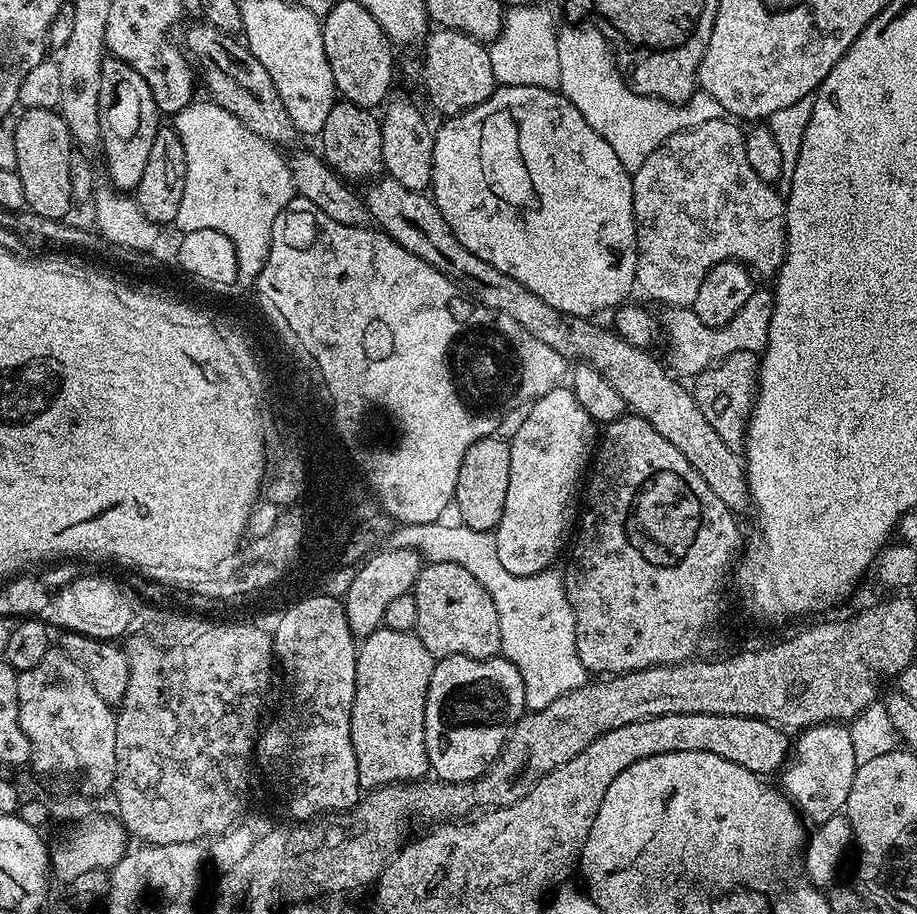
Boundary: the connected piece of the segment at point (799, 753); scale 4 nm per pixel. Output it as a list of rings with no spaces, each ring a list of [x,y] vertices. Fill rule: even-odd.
[[[843,723],[820,724],[816,728],[806,728],[795,737],[794,747],[790,752],[790,759],[782,769],[784,784],[782,791],[796,806],[797,812],[805,821],[813,820],[813,825],[818,826],[826,822],[831,816],[837,815],[847,805],[850,786],[854,782],[857,762],[854,756],[854,747],[849,729]]]

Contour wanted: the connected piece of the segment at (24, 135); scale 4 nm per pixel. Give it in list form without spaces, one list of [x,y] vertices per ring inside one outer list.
[[[24,108],[16,120],[17,126],[12,132],[16,159],[14,171],[22,184],[27,211],[47,220],[63,221],[74,205],[70,178],[74,142],[64,117],[50,108]]]

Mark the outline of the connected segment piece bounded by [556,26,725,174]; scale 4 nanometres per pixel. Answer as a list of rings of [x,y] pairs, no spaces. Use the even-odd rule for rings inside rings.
[[[568,26],[572,28],[561,27],[556,33],[558,42],[558,70],[560,71],[559,91],[566,97],[572,105],[590,122],[590,126],[606,142],[610,142],[610,150],[618,154],[618,162],[629,172],[634,173],[676,132],[684,128],[693,128],[702,126],[702,122],[719,120],[725,115],[724,108],[714,102],[710,94],[700,90],[693,95],[692,99],[681,104],[670,104],[667,100],[660,100],[657,96],[640,96],[633,88],[628,87],[627,80],[624,79],[615,59],[613,49],[610,47],[607,38],[602,35],[600,29],[595,26],[589,28],[580,28],[584,26]]]

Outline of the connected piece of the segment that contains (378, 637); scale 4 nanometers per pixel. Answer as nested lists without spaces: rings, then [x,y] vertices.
[[[381,626],[369,636],[363,637],[356,654],[356,689],[350,718],[350,734],[354,758],[358,762],[361,789],[382,788],[386,784],[411,782],[429,775],[424,741],[424,715],[430,678],[436,666],[437,661],[430,654],[430,650],[422,646],[415,631],[399,632]]]

